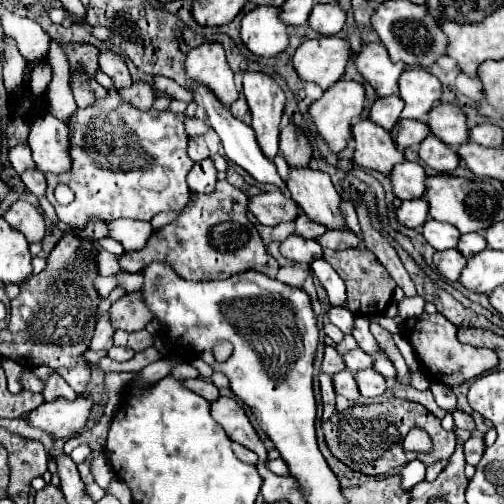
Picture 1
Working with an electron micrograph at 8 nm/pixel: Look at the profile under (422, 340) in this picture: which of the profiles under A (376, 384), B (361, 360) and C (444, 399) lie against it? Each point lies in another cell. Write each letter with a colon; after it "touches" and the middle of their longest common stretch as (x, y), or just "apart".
A: apart
B: apart
C: touches (441, 382)

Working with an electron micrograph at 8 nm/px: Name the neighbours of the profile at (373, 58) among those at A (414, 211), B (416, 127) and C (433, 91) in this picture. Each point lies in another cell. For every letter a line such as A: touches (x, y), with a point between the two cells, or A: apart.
A: apart
B: apart
C: touches (399, 79)

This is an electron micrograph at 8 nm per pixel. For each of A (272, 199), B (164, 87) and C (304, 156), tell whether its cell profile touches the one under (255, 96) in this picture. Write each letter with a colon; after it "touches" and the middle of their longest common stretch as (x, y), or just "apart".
A: apart
B: apart
C: touches (278, 139)

